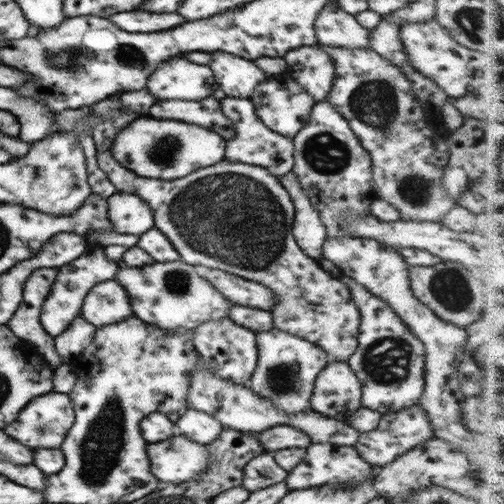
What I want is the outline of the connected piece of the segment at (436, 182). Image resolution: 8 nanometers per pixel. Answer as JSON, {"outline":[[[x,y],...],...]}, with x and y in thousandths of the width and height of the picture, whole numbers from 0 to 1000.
{"outline":[[[633,85],[631,93],[663,121],[659,179],[651,183],[647,198],[690,238],[698,262],[706,264],[718,290],[732,302],[750,391],[782,411],[798,437],[869,442],[881,425],[905,411],[903,395],[883,381],[879,369],[881,335],[891,325],[887,268],[881,262],[865,270],[865,254],[847,236],[845,216],[825,196],[817,161],[794,141],[794,133],[762,117],[738,95],[667,95]]]}

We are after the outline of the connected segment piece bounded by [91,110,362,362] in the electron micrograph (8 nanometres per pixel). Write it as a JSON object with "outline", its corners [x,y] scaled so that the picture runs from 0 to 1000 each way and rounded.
{"outline":[[[242,218],[242,226],[230,226],[218,238],[206,238],[206,242],[194,238],[194,250],[183,258],[181,270],[188,282],[196,333],[226,365],[228,379],[270,385],[294,405],[306,429],[306,450],[337,476],[355,500],[359,516],[369,524],[385,526],[389,532],[425,532],[524,563],[526,569],[544,577],[546,607],[536,619],[544,647],[552,655],[619,677],[639,688],[657,714],[688,718],[710,687],[710,661],[714,661],[714,637],[718,637],[714,629],[718,627],[698,597],[694,571],[643,538],[631,518],[607,506],[603,494],[585,480],[581,468],[585,411],[565,373],[554,365],[550,351],[528,333],[440,315],[433,325],[397,333],[349,357],[286,357],[282,349],[270,349],[266,341],[240,329],[214,298],[218,280],[230,270],[230,260],[274,230],[280,228]]]}

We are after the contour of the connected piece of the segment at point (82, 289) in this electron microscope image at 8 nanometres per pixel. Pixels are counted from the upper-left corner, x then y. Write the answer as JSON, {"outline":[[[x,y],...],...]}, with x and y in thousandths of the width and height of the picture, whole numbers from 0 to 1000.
{"outline":[[[187,492],[179,496],[179,504],[171,500],[131,524],[131,528],[115,532],[111,560],[107,560],[107,567],[103,567],[95,591],[91,591],[83,607],[77,631],[83,651],[105,669],[119,667],[119,661],[127,659],[137,643],[143,643],[155,627],[161,627],[167,591],[171,591],[183,567],[190,567],[190,563],[206,560],[206,556],[228,552],[230,540],[238,536],[234,520],[214,514],[202,492]]]}

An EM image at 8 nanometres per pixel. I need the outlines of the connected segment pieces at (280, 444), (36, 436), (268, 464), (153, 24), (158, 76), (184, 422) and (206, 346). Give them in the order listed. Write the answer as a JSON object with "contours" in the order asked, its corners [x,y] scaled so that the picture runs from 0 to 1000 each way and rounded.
{"contours":[[[[548,843],[512,859],[512,871],[526,893],[611,889],[619,883],[615,867],[595,851],[575,843]]],[[[95,778],[56,800],[36,817],[32,833],[4,851],[63,895],[75,889],[117,891],[147,833],[149,817],[139,786],[117,778]]],[[[540,899],[516,901],[500,909],[482,929],[480,964],[498,976],[512,968],[532,968],[540,960],[552,960],[567,952],[571,935],[560,933],[546,915]]],[[[282,20],[234,24],[216,36],[238,60],[250,63],[313,63],[361,50],[369,36],[351,24],[298,28]]],[[[337,113],[298,151],[294,179],[312,198],[401,198],[438,175],[413,129]]],[[[377,810],[359,817],[347,845],[351,861],[409,885],[425,877],[442,851],[440,839],[429,833],[429,827]]],[[[456,629],[440,635],[417,635],[397,643],[383,659],[381,683],[391,692],[413,732],[444,752],[468,762],[494,766],[496,748],[510,724],[512,692],[506,657],[482,645],[468,643]]]]}

